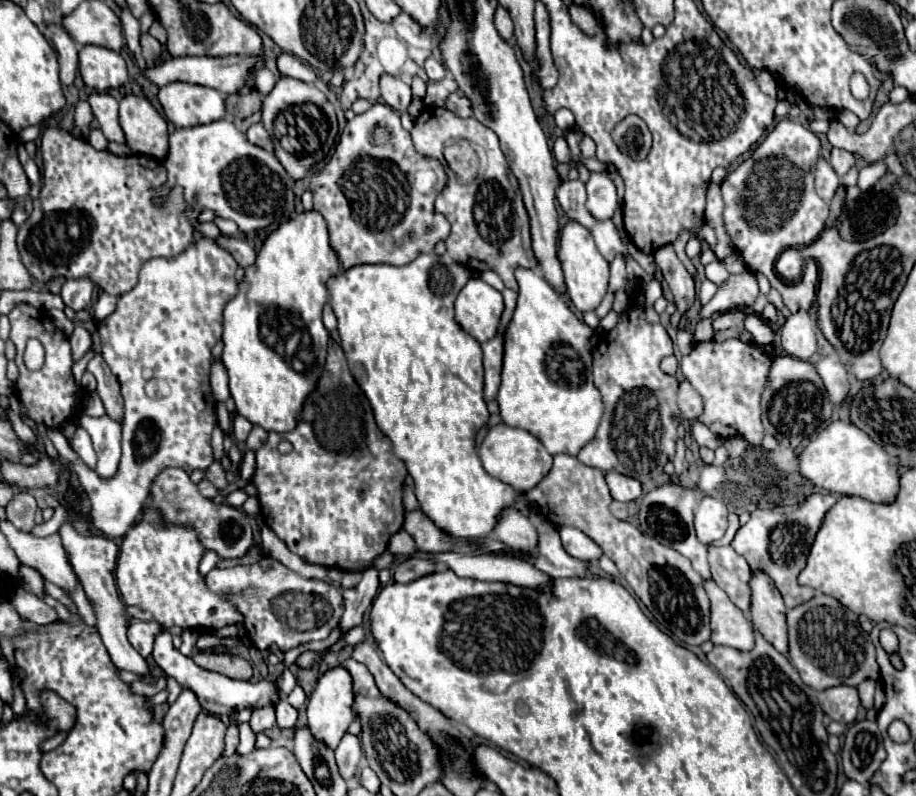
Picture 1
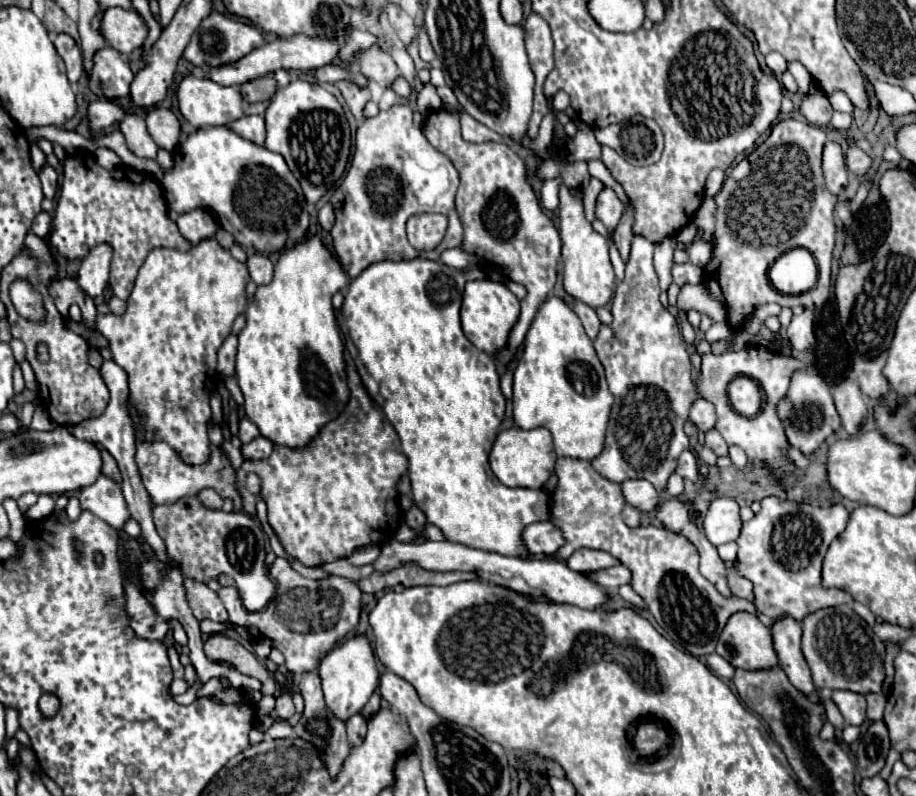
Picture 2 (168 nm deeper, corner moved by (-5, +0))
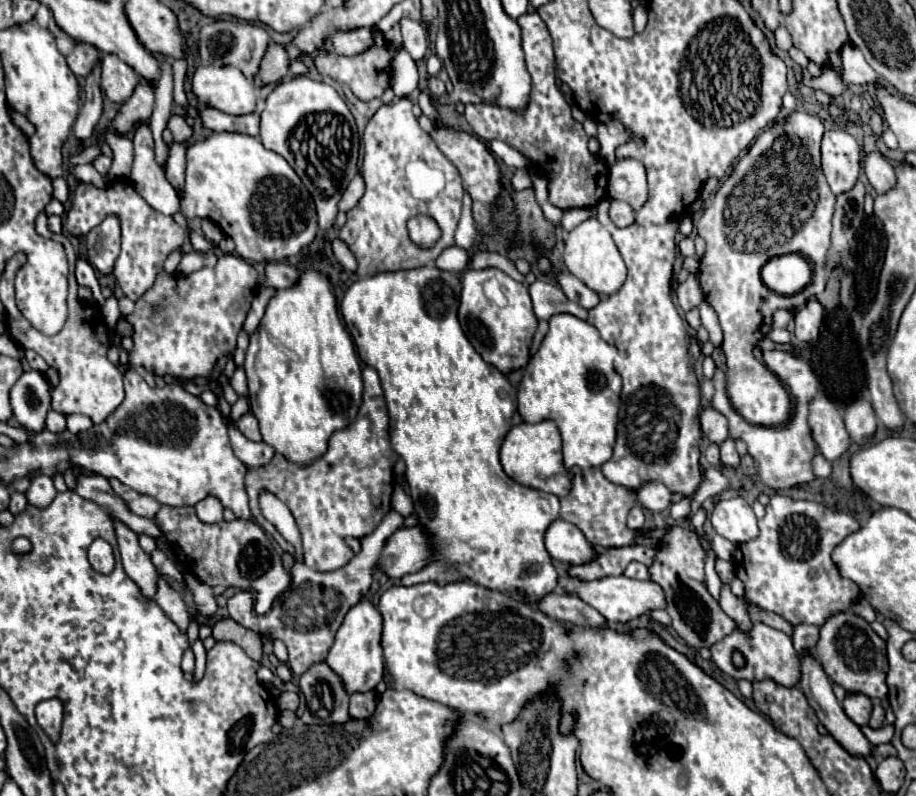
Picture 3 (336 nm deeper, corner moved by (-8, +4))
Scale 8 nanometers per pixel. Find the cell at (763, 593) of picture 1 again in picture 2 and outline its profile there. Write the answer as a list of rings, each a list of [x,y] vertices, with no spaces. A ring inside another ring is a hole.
[[[788,617],[788,621],[776,621],[772,627],[772,637],[774,637],[774,649],[780,659],[780,667],[792,681],[792,685],[808,697],[812,703],[820,703],[818,689],[812,683],[812,673],[810,667],[802,655],[800,639],[802,639],[802,629],[796,621]]]

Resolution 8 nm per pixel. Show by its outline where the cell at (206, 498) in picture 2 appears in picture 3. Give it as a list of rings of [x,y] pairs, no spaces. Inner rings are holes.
[[[213,495],[205,497],[203,501],[199,501],[195,505],[195,511],[197,511],[197,517],[201,521],[205,521],[205,523],[219,523],[219,521],[223,521],[223,505]]]

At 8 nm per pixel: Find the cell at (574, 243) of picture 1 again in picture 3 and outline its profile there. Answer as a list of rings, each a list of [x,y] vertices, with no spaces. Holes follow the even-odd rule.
[[[587,219],[579,223],[565,237],[565,265],[577,279],[581,279],[589,289],[599,293],[601,297],[609,297],[611,293],[617,293],[627,275],[623,257],[619,249],[615,247],[611,233],[603,225],[599,225],[599,221],[595,219]]]

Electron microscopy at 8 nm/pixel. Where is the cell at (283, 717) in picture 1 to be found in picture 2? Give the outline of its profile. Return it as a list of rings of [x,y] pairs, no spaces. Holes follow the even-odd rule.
[[[282,693],[276,697],[276,715],[280,715],[282,719],[290,719],[294,715],[294,703],[292,703],[292,695],[290,693]]]

